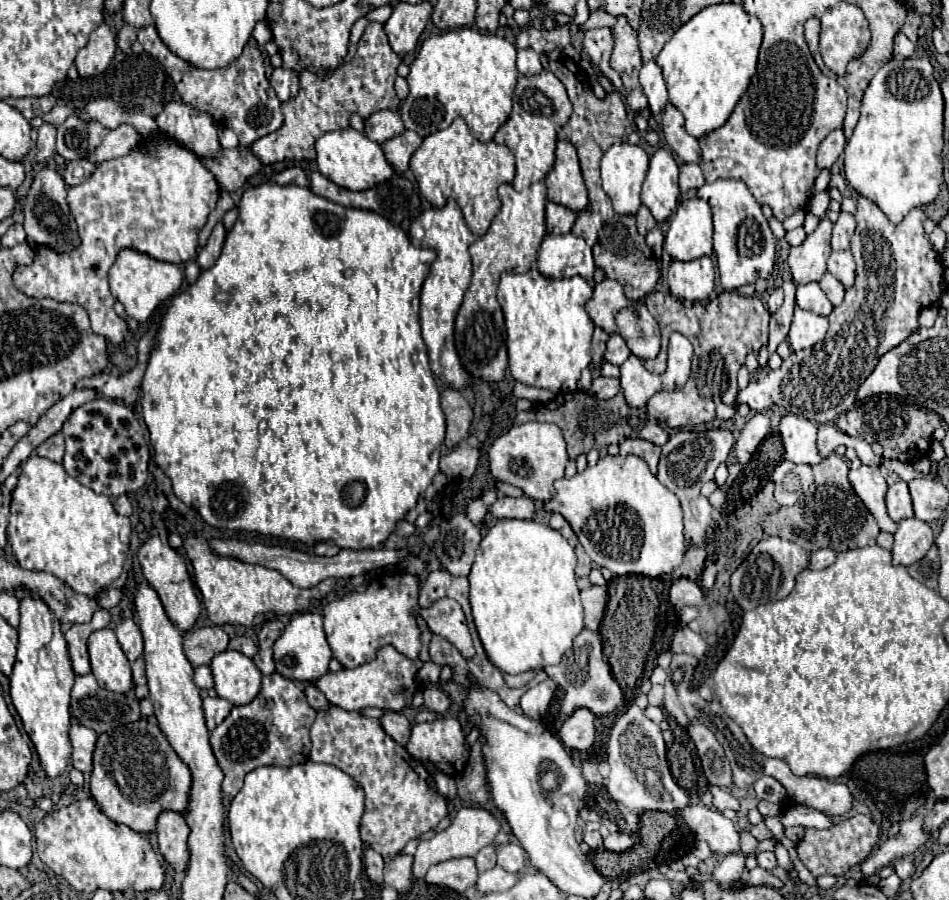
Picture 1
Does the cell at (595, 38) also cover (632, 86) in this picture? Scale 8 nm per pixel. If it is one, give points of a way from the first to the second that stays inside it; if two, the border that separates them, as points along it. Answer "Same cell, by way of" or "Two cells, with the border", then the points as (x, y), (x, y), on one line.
Two cells, with the border (612, 28), (614, 48), (609, 64), (622, 77), (622, 83), (624, 83), (623, 90)

